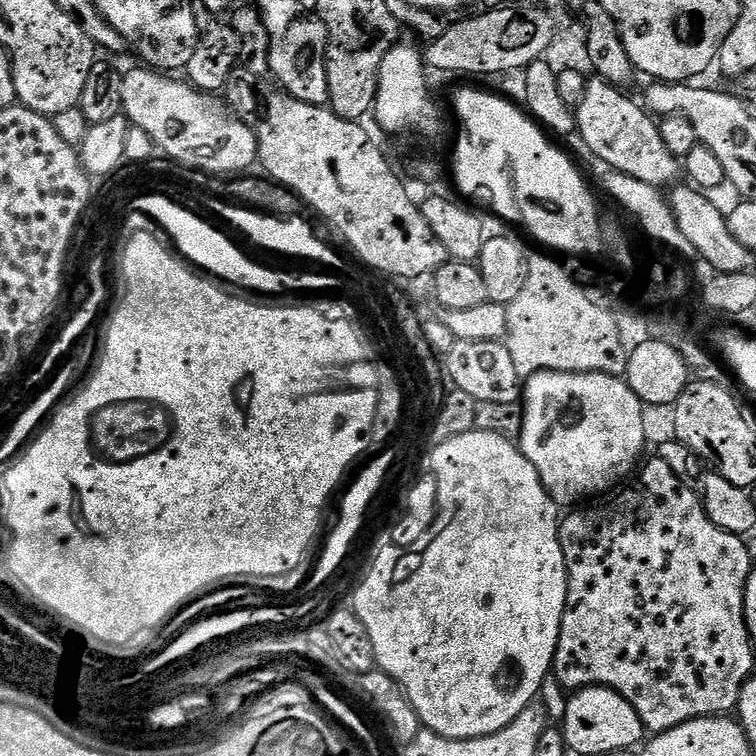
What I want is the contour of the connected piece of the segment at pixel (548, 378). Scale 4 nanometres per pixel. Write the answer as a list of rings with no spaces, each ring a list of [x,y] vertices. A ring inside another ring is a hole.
[[[536,372],[527,377],[523,385],[523,404],[518,447],[520,453],[532,463],[534,470],[538,470],[544,489],[557,506],[576,506],[584,502],[579,500],[584,500],[587,496],[599,497],[611,493],[641,463],[645,455],[646,406],[638,398],[638,394],[630,390],[627,379],[605,372]]]

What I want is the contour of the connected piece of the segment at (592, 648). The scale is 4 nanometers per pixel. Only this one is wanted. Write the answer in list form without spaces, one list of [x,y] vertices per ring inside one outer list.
[[[659,458],[647,460],[643,461],[642,467],[631,479],[621,483],[607,498],[601,499],[599,501],[601,504],[597,508],[581,507],[579,510],[569,511],[572,513],[565,520],[563,517],[559,521],[560,545],[568,571],[568,593],[564,617],[560,623],[556,656],[552,660],[552,672],[566,690],[597,686],[613,688],[618,694],[622,694],[622,698],[626,698],[626,702],[630,702],[630,706],[634,706],[634,710],[638,710],[638,718],[642,718],[645,729],[655,734],[670,730],[674,726],[682,726],[682,722],[690,722],[700,716],[722,716],[736,708],[742,686],[753,675],[754,641],[750,638],[748,623],[744,617],[744,599],[748,576],[754,570],[754,564],[741,537],[724,532],[718,526],[714,526],[714,522],[710,522],[704,509],[703,499],[698,495],[697,489],[695,492],[688,485],[691,483],[674,474],[674,470],[670,470],[670,466],[666,466],[664,460]]]

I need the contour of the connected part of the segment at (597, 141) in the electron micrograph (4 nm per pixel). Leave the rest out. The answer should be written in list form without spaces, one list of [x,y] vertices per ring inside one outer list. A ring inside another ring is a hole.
[[[601,78],[589,79],[584,85],[584,97],[582,98],[582,102],[575,105],[574,108],[574,115],[576,118],[576,132],[578,133],[578,136],[581,136],[581,138],[584,139],[585,146],[588,147],[589,150],[592,151],[602,163],[608,164],[604,166],[607,166],[609,169],[611,169],[611,171],[621,172],[630,178],[638,178],[638,182],[646,182],[650,186],[654,186],[655,188],[659,189],[663,189],[665,187],[664,184],[668,184],[667,186],[675,185],[677,183],[676,175],[681,175],[682,172],[681,161],[674,154],[670,154],[670,150],[666,150],[666,142],[662,142],[662,134],[660,133],[659,123],[657,123],[657,121],[653,119],[653,117],[649,115],[649,113],[645,111],[645,109],[641,107],[640,104],[639,106],[636,105],[630,97],[623,96],[622,93],[624,92],[621,91],[619,87],[616,87],[615,85],[610,84]]]

